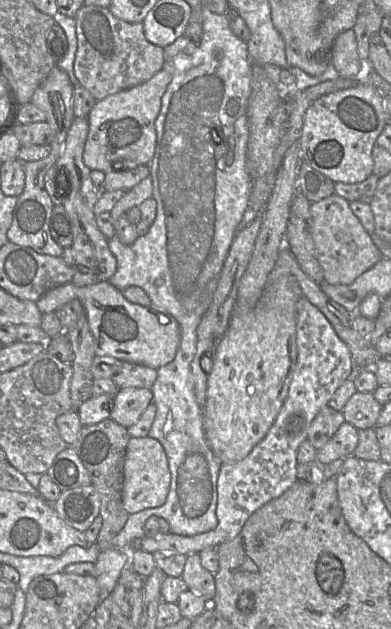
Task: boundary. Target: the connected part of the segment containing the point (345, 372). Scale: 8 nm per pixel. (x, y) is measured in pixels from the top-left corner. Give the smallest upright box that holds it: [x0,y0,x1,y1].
[132,296,356,555]

